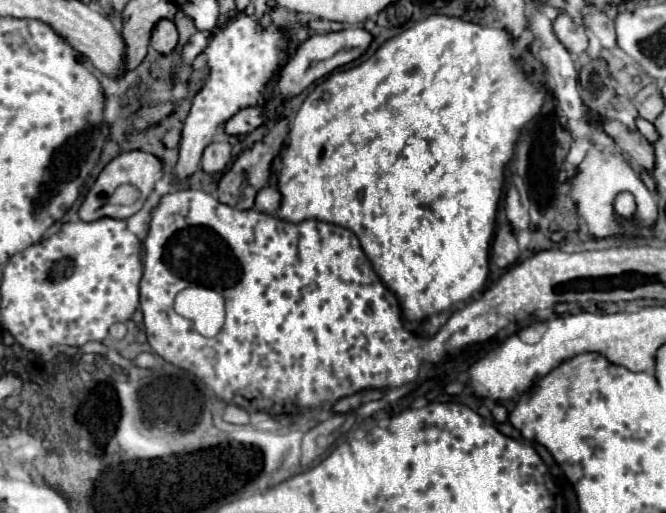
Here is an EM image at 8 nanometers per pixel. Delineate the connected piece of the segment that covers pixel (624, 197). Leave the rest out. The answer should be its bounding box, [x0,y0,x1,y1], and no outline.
[615,193,635,221]

